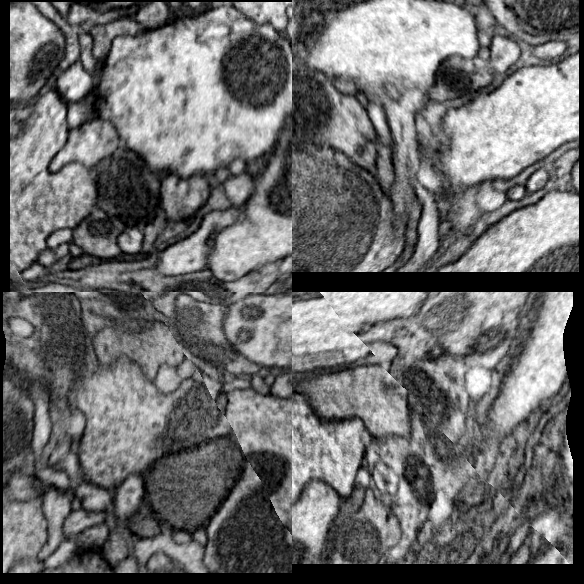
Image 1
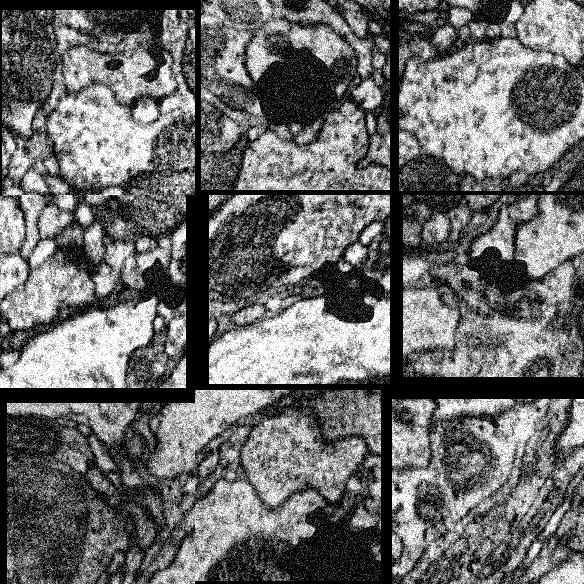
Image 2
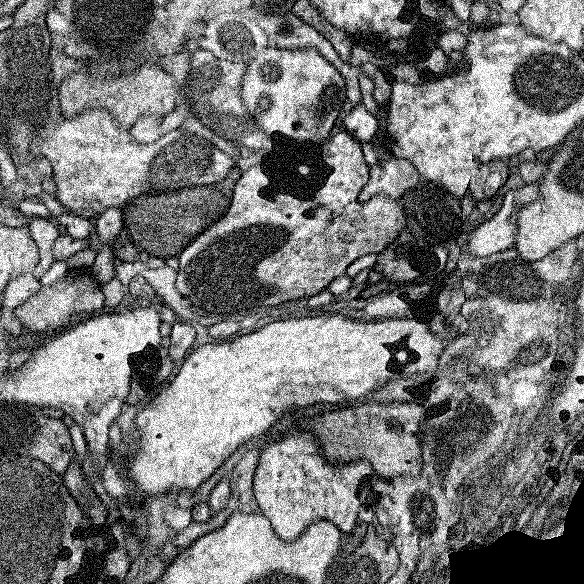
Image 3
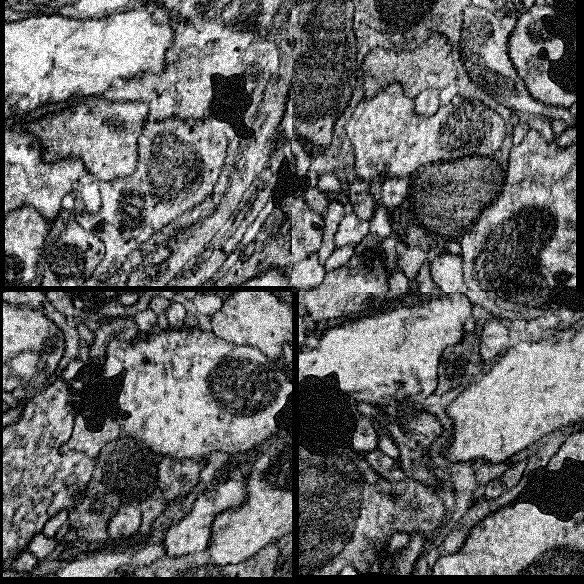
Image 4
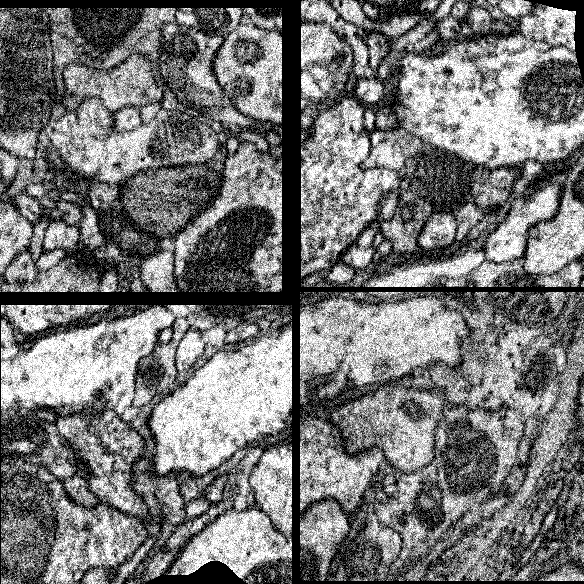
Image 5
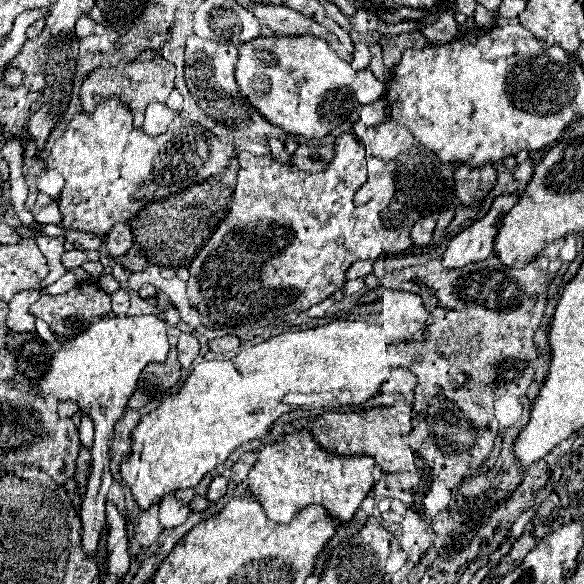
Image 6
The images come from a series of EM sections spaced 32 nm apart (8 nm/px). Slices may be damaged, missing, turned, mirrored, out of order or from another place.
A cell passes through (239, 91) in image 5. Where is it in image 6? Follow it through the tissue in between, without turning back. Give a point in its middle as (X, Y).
(301, 86)

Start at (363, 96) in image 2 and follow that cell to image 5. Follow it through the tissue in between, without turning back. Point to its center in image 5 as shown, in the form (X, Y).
(371, 92)

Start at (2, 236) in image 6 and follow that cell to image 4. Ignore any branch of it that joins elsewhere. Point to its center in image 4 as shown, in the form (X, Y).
(320, 201)

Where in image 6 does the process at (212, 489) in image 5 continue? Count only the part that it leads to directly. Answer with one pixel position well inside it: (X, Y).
(218, 487)

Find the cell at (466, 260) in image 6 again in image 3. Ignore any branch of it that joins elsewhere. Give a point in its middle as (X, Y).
(498, 234)

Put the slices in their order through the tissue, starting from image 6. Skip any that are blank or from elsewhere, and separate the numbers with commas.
6, 1, 3, 2, 4, 5

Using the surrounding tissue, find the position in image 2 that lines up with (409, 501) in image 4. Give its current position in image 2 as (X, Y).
(126, 522)

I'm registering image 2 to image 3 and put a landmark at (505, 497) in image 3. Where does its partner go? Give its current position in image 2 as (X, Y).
(512, 527)

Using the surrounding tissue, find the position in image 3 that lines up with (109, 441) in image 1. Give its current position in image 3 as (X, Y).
(82, 181)

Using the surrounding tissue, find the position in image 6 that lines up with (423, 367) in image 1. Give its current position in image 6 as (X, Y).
(448, 396)

